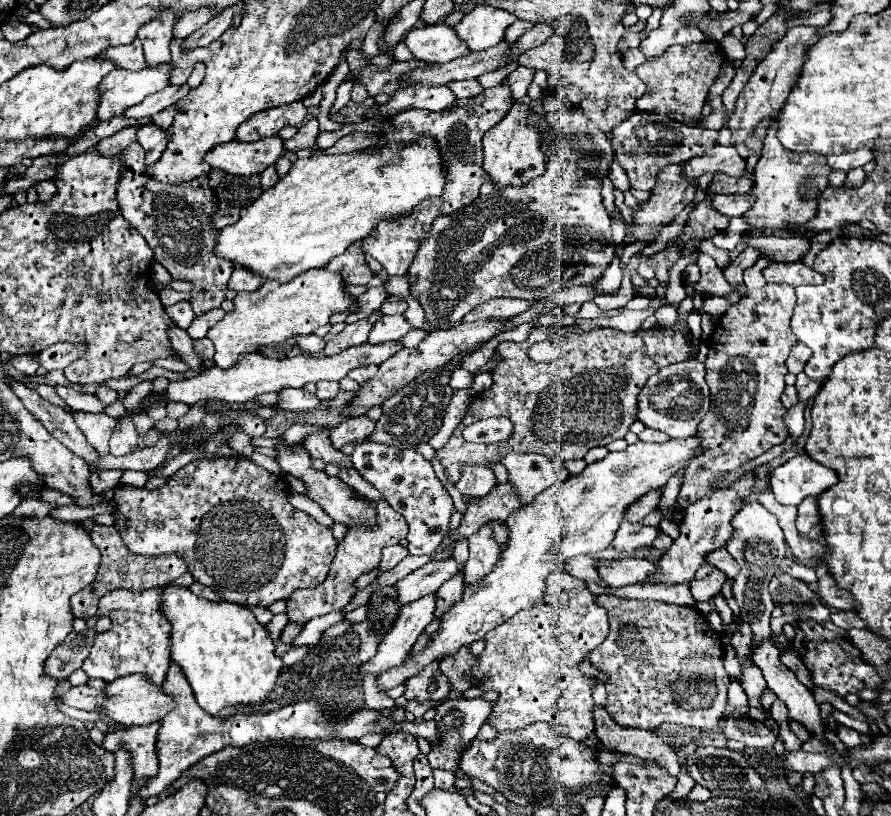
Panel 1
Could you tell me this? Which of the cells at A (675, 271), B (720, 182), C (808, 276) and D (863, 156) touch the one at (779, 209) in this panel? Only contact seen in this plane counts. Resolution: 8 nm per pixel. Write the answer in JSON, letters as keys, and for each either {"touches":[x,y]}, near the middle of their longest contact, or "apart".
{"A":"apart","B":{"touches":[751,185]},"C":"apart","D":{"touches":[828,163]}}

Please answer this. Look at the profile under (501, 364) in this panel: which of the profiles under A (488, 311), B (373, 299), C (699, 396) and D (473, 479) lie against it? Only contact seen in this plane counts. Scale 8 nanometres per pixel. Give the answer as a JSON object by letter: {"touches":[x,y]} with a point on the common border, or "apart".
{"A":"apart","B":"apart","C":{"touches":[648,378]},"D":{"touches":[468,464]}}

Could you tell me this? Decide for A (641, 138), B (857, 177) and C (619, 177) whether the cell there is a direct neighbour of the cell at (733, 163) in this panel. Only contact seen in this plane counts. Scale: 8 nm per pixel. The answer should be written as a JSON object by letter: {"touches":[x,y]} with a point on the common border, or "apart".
{"A":{"touches":[703,153]},"B":"apart","C":"apart"}

